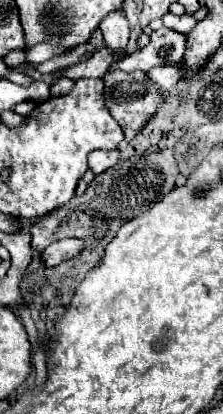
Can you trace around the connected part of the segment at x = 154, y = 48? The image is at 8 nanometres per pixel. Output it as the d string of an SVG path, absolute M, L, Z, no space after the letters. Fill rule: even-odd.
M162 27L158 31L152 31L148 47L134 51L122 59L118 69L122 71L150 71L160 65L176 65L182 61L186 49L186 37L182 33L170 31L168 27Z

